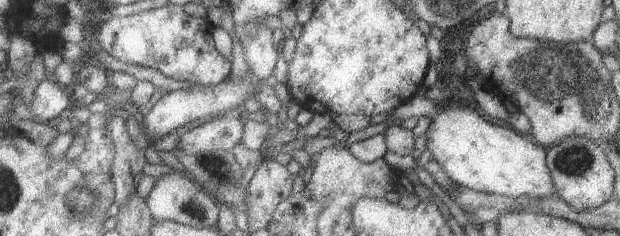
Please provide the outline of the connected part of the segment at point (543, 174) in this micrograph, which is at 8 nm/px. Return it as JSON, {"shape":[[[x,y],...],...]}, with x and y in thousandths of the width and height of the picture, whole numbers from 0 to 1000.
{"shape":[[[727,419],[715,436],[715,458],[702,500],[695,500],[689,576],[689,636],[698,653],[698,669],[711,695],[715,729],[734,771],[750,797],[763,801],[802,831],[821,831],[837,839],[852,831],[861,839],[885,839],[889,822],[898,822],[892,758],[881,691],[881,631],[868,614],[856,572],[839,564],[827,538],[813,538],[792,525],[776,492],[765,458],[748,424]]]}

